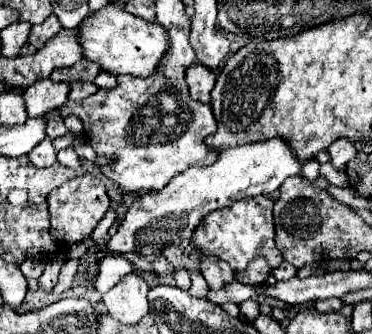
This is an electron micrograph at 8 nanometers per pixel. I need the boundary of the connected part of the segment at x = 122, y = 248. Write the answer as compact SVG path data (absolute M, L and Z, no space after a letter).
M262 140L262 144L246 144L242 148L228 148L218 160L206 168L188 168L178 174L164 190L138 196L118 228L118 232L104 244L106 254L138 252L136 236L140 236L140 254L154 254L158 246L174 244L190 238L206 214L226 208L242 198L268 196L280 188L288 176L300 174L302 164L290 156L290 148L282 140Z

